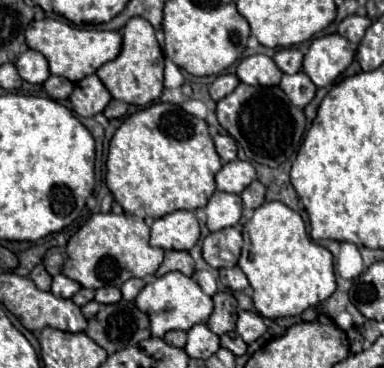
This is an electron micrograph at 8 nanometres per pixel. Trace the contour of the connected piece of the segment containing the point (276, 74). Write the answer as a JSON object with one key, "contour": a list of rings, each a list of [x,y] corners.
{"contour":[[[253,54],[239,62],[237,76],[241,82],[251,86],[277,86],[283,72],[279,72],[277,64],[269,56]]]}

